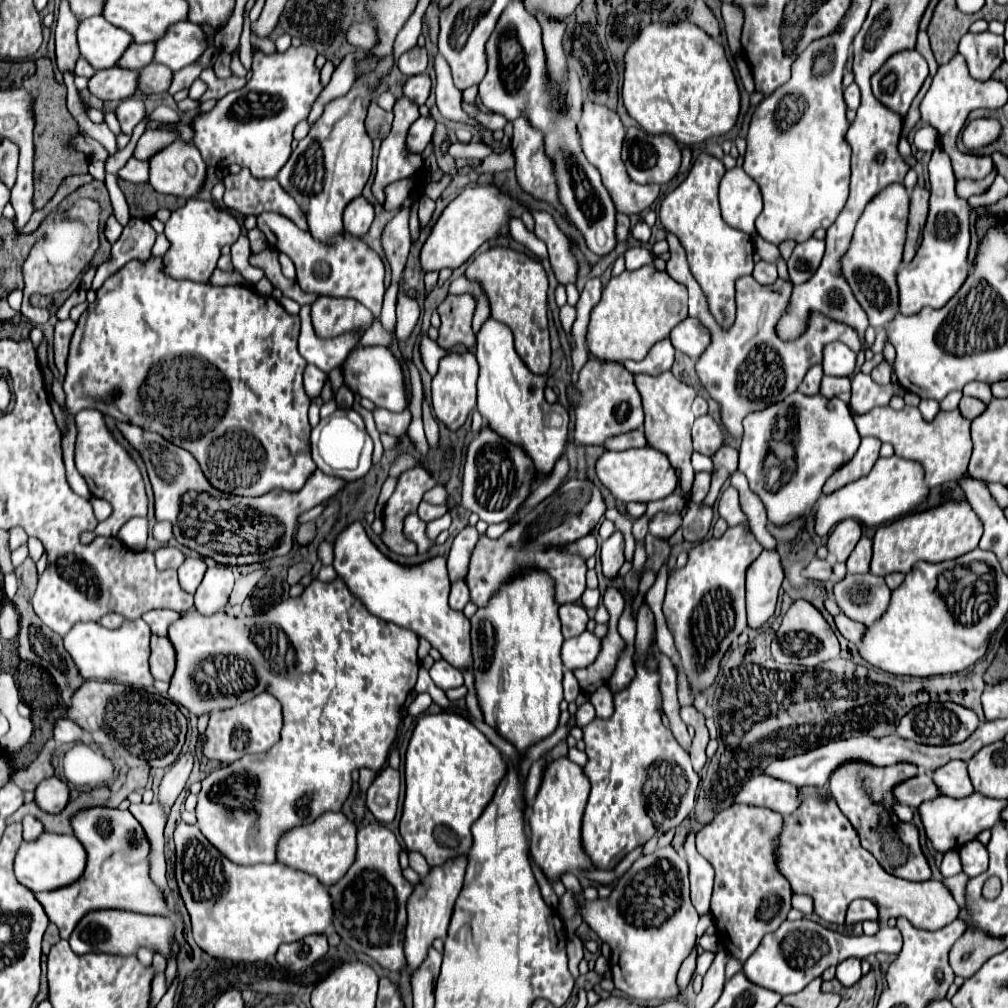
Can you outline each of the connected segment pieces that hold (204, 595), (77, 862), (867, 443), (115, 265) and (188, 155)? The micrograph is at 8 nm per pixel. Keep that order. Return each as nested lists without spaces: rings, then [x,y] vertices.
[[[210,565],[204,581],[200,583],[196,595],[194,595],[194,607],[202,615],[212,615],[220,607],[226,607],[228,597],[234,587],[234,573],[226,565]]]
[[[42,833],[34,841],[22,841],[18,855],[14,857],[14,875],[18,883],[32,891],[52,891],[56,887],[74,883],[86,865],[86,851],[72,835]]]
[[[864,437],[850,463],[844,463],[838,471],[834,471],[834,475],[830,475],[830,479],[824,485],[824,493],[834,493],[846,483],[852,483],[868,475],[878,459],[878,451],[880,451],[880,441],[874,437]]]
[[[130,219],[120,239],[112,245],[112,259],[98,267],[96,277],[92,279],[92,291],[98,291],[104,279],[114,275],[118,269],[122,269],[130,259],[146,261],[150,257],[150,249],[154,241],[156,241],[156,233],[146,219]]]
[[[174,141],[150,159],[150,185],[162,195],[192,199],[204,187],[206,163],[196,147]]]

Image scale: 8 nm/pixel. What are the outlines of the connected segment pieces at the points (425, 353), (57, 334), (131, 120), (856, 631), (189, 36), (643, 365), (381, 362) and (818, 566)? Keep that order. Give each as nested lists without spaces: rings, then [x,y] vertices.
[[[424,335],[424,337],[422,337],[420,351],[422,351],[422,361],[424,361],[428,373],[434,375],[434,373],[438,371],[440,359],[442,359],[444,355],[450,355],[450,353],[464,353],[464,351],[468,351],[468,349],[462,347],[462,345],[454,345],[454,347],[450,347],[450,349],[442,349],[438,343],[434,343],[432,339],[428,339],[428,335]]]
[[[66,319],[66,321],[58,321],[54,331],[54,360],[59,374],[63,377],[66,374],[68,345],[74,329],[76,329],[76,323],[72,319]]]
[[[138,97],[124,99],[116,107],[116,117],[118,117],[118,123],[120,123],[122,133],[132,135],[132,129],[146,117],[146,105]]]
[[[842,613],[834,617],[834,623],[836,623],[838,631],[842,633],[842,637],[846,637],[846,639],[852,641],[852,643],[860,643],[862,633],[864,633],[864,629],[866,629],[862,623],[852,621],[852,619],[848,619],[848,617],[842,615]]]
[[[182,21],[170,27],[162,39],[156,39],[154,63],[166,65],[172,71],[178,71],[190,63],[194,63],[206,49],[204,33],[200,25]]]
[[[662,339],[648,351],[648,355],[642,361],[624,361],[624,367],[634,375],[638,373],[658,375],[658,373],[668,371],[672,363],[674,363],[674,347],[670,339]]]
[[[356,345],[342,363],[344,385],[364,399],[370,399],[376,407],[388,411],[404,411],[408,407],[408,395],[404,389],[404,371],[400,361],[390,353],[388,347],[362,347]]]
[[[818,557],[812,559],[810,565],[804,569],[804,577],[816,579],[816,581],[826,581],[826,579],[830,579],[830,575],[832,575],[832,565]]]

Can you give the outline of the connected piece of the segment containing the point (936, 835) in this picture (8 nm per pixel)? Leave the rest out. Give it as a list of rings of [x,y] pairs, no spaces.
[[[978,793],[968,795],[966,799],[950,799],[948,795],[938,795],[938,799],[930,799],[930,801],[922,803],[918,807],[918,813],[920,813],[920,821],[924,825],[926,837],[932,843],[932,847],[938,853],[946,853],[954,847],[958,849],[964,843],[972,841],[980,831],[990,829],[998,821],[998,815],[1004,807],[1006,807],[1006,801],[988,799]]]

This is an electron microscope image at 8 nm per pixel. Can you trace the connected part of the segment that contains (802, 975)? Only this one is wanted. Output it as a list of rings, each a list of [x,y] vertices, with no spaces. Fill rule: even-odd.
[[[800,919],[800,921],[784,921],[774,933],[768,933],[760,947],[750,955],[750,959],[744,963],[742,971],[748,981],[754,985],[766,987],[770,991],[776,991],[780,995],[790,995],[802,991],[812,979],[824,973],[830,965],[838,965],[848,957],[868,957],[874,953],[888,953],[898,955],[902,949],[902,935],[896,927],[880,927],[880,933],[872,937],[848,937],[838,931],[832,931],[816,921]]]

